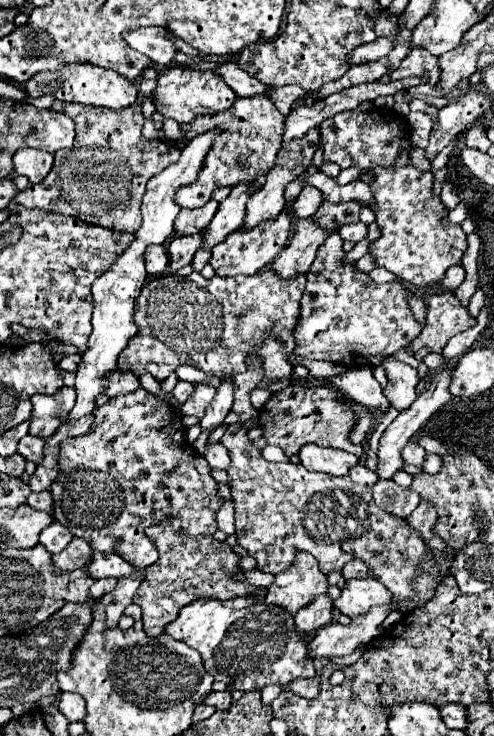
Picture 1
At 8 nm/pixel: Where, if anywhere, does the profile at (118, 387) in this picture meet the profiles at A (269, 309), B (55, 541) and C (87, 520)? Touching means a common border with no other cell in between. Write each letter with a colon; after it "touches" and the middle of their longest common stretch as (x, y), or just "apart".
A: touches (128, 371)
B: apart
C: touches (126, 394)

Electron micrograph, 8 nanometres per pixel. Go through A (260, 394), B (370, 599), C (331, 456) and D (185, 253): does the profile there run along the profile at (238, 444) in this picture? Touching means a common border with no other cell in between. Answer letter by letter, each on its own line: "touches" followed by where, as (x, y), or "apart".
A: apart
B: touches (384, 585)
C: touches (326, 472)
D: apart

